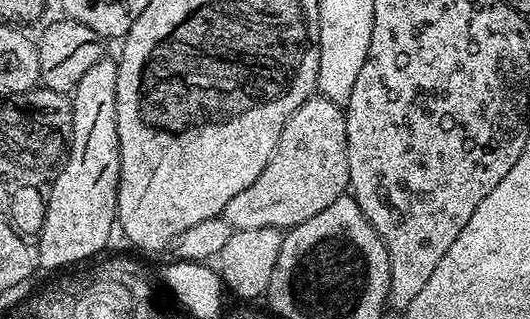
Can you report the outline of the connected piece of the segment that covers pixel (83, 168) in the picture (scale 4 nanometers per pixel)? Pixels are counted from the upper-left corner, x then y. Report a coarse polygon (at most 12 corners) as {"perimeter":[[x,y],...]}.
{"perimeter":[[117,61],[70,96],[41,269],[101,255],[117,223]]}

